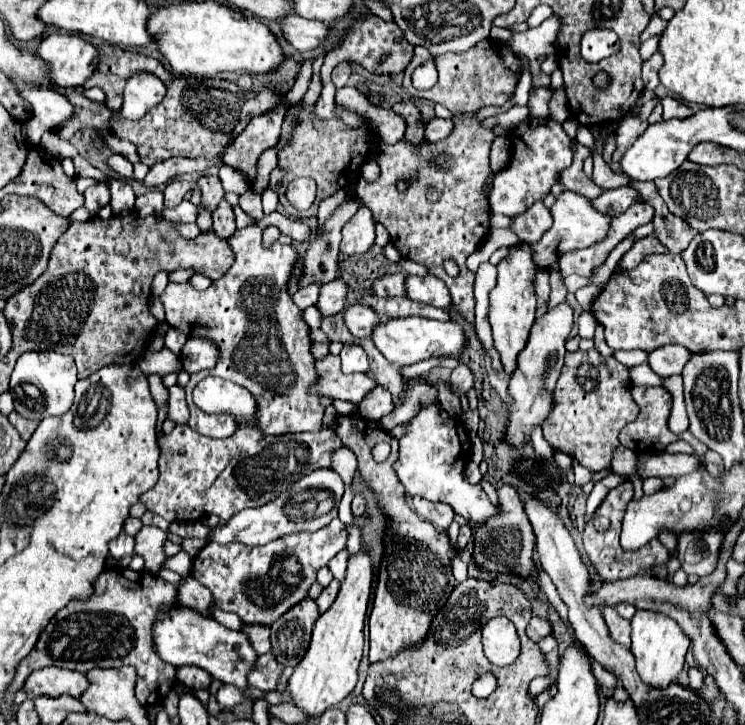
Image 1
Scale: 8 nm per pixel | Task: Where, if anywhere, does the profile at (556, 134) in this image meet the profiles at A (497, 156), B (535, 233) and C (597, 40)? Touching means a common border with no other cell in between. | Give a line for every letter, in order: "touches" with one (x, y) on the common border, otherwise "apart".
A: touches (509, 154)
B: touches (527, 208)
C: apart

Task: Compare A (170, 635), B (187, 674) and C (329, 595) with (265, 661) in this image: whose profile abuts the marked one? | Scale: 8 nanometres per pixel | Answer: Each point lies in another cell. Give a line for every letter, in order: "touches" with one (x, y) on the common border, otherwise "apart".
A: touches (252, 670)
B: apart
C: apart

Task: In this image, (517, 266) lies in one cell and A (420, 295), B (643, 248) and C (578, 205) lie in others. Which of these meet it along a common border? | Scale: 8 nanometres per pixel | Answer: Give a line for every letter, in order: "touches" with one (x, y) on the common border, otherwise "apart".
A: apart
B: apart
C: touches (532, 257)

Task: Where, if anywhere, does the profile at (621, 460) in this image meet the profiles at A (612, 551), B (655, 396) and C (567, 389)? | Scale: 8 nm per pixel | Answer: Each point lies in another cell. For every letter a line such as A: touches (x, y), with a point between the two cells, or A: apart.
A: touches (633, 487)
B: touches (631, 449)
C: touches (612, 455)

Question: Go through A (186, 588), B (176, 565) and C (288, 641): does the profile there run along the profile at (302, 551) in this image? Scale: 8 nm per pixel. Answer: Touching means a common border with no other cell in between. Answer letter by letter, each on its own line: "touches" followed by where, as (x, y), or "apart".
A: touches (205, 586)
B: touches (190, 566)
C: touches (289, 609)

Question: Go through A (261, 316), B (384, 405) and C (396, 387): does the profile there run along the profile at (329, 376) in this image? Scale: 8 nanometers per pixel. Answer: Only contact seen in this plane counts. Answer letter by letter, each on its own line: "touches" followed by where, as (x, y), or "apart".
A: touches (315, 382)
B: touches (366, 394)
C: touches (373, 378)

